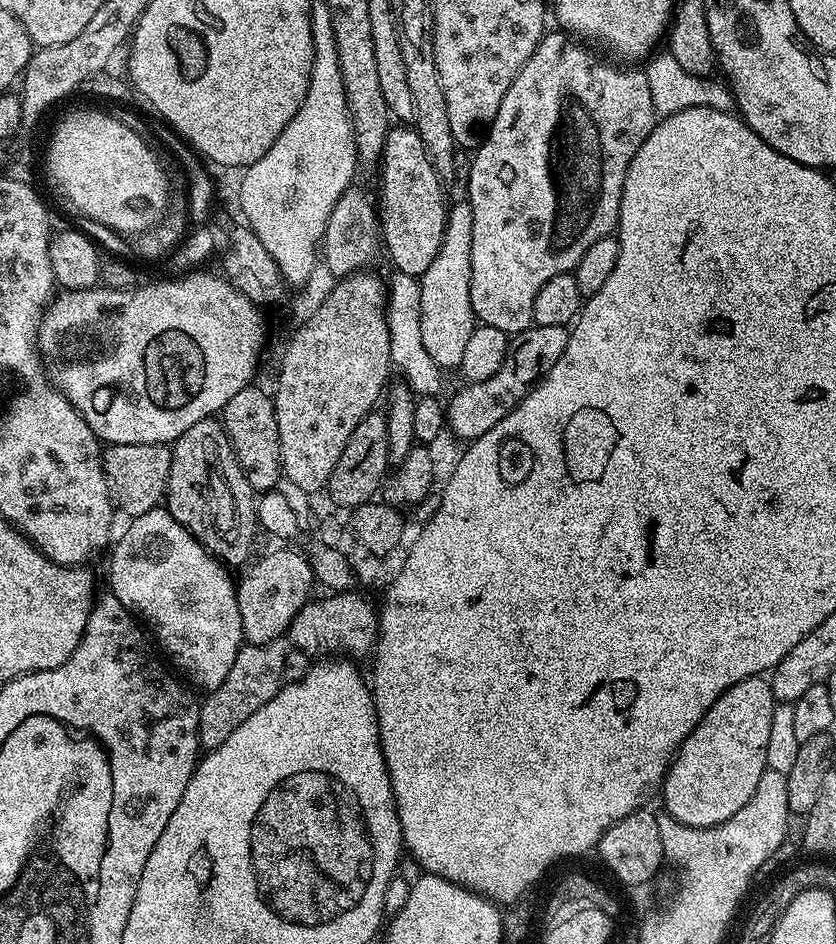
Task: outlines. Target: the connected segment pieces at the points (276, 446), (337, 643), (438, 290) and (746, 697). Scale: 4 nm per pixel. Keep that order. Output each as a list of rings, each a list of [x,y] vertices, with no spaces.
[[[249,386],[238,390],[230,402],[222,410],[222,423],[228,441],[236,455],[242,474],[246,474],[246,482],[250,482],[253,493],[263,494],[273,491],[276,483],[281,483],[280,439],[278,438],[278,418],[276,406],[271,395],[268,396],[260,388]]]
[[[349,590],[347,592],[332,592],[331,594],[324,594],[328,596],[322,597],[321,600],[316,600],[317,598],[309,599],[308,603],[302,606],[302,610],[300,611],[300,613],[293,618],[292,624],[290,625],[286,633],[286,640],[289,640],[289,642],[292,643],[292,646],[302,646],[303,651],[309,654],[315,654],[316,651],[320,651],[320,654],[340,653],[347,654],[352,658],[357,658],[356,656],[364,656],[367,654],[367,652],[369,655],[369,653],[371,653],[376,647],[376,633],[378,631],[378,608],[375,603],[371,604],[371,602],[368,601],[362,593],[356,591],[357,590]]]
[[[467,199],[451,201],[448,209],[448,221],[442,234],[442,246],[430,262],[430,266],[418,277],[420,289],[422,290],[422,330],[418,334],[420,348],[426,349],[430,358],[441,370],[459,369],[462,362],[462,354],[466,351],[466,342],[470,338],[473,328],[477,327],[478,321],[472,315],[470,306],[470,278],[472,277],[472,267],[470,266],[470,242],[474,242],[474,214]]]
[[[763,675],[746,678],[723,692],[718,702],[706,710],[702,722],[698,722],[695,730],[680,743],[676,757],[664,776],[663,811],[691,828],[713,828],[734,818],[734,814],[738,814],[738,810],[754,798],[754,790],[758,790],[758,782],[762,782],[762,774],[767,769],[770,726],[777,703],[771,683]]]

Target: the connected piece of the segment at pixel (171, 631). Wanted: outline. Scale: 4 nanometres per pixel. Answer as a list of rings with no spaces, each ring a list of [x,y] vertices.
[[[167,507],[150,510],[129,524],[132,525],[121,534],[120,541],[119,536],[115,541],[116,549],[115,544],[111,549],[111,596],[118,598],[133,617],[152,627],[157,642],[198,687],[211,690],[222,686],[245,643],[233,573],[206,551],[168,513]]]

